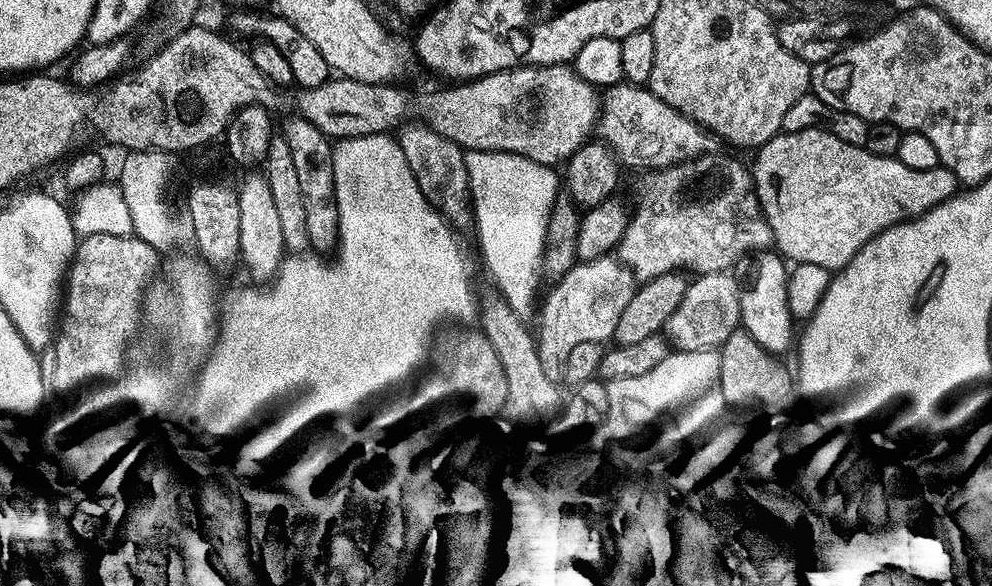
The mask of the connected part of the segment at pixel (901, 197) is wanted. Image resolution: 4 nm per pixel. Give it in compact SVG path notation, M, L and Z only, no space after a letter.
M823 126L799 128L796 132L781 130L761 145L755 154L756 161L750 164L750 171L756 185L756 197L772 231L775 251L792 264L842 269L867 240L872 240L882 230L899 224L901 220L921 216L958 191L956 176L948 168L910 170L910 166L902 166L895 156L879 156L869 148L842 142L842 138Z

